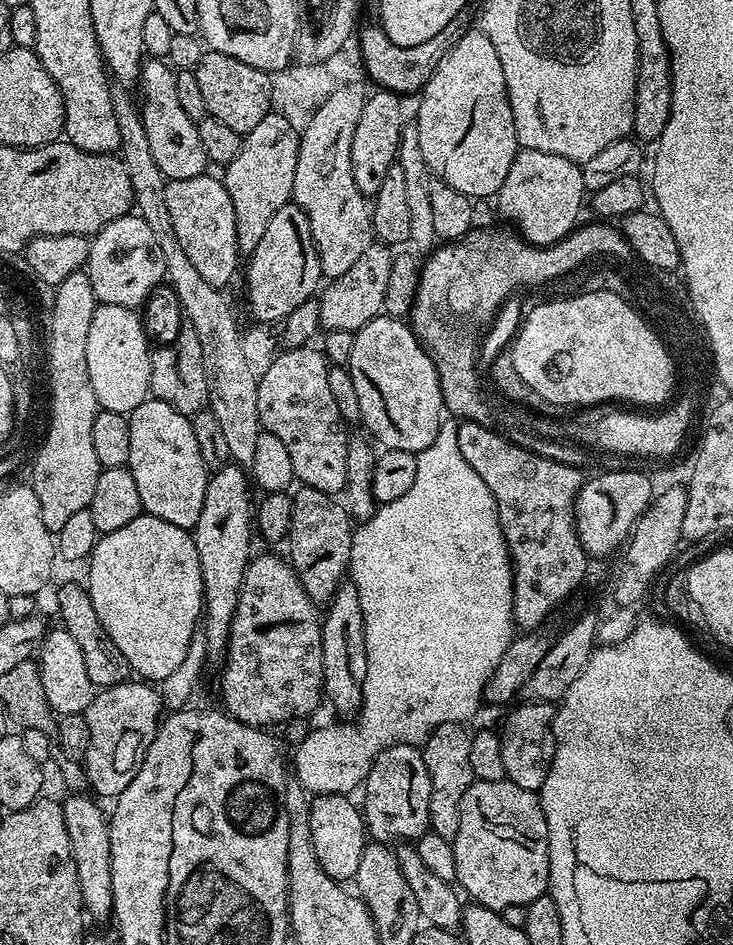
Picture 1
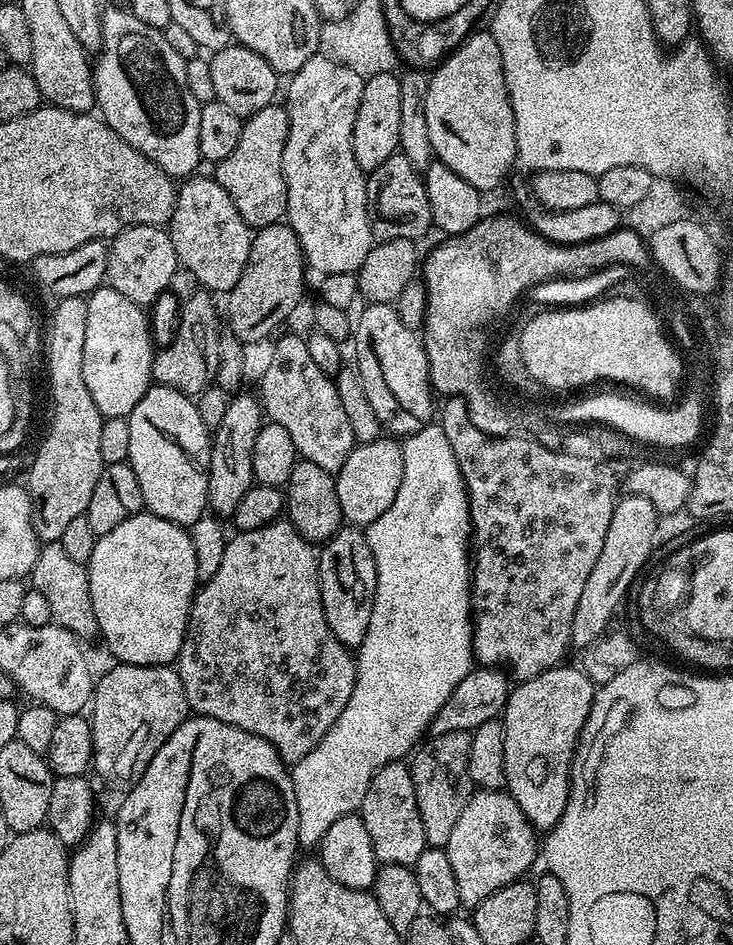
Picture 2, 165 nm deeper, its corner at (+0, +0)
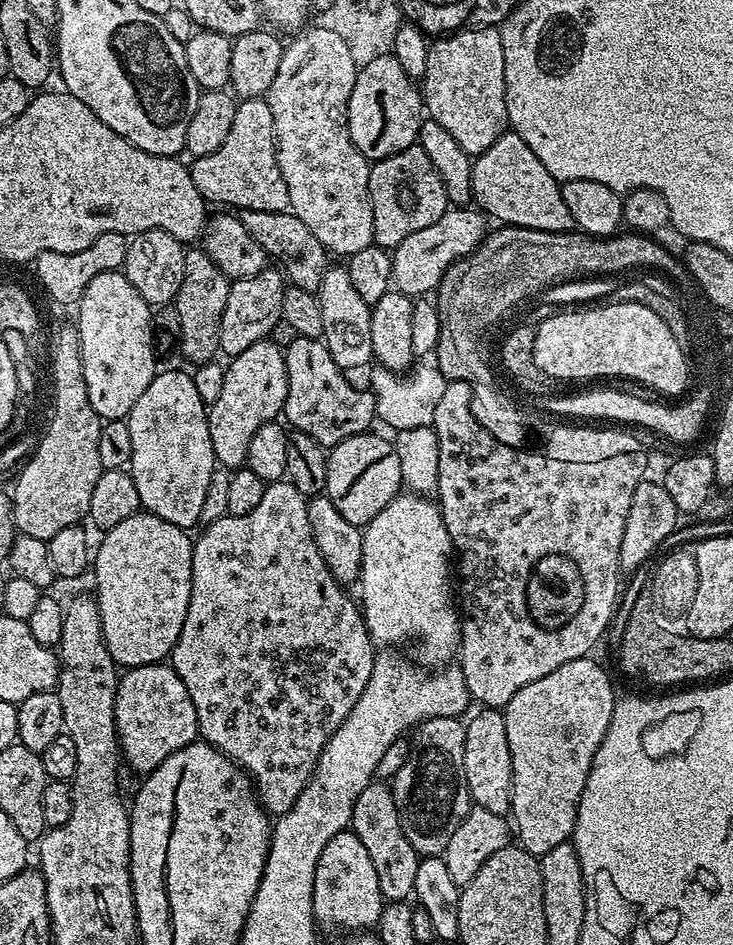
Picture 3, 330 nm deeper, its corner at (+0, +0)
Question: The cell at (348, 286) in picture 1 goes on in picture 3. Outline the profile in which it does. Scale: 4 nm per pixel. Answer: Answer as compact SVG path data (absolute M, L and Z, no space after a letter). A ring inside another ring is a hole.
M452 206L442 214L442 218L438 218L438 222L434 222L434 226L426 226L426 230L410 234L410 238L402 238L402 242L391 253L395 291L413 298L424 298L435 293L452 264L463 256L469 256L484 240L490 228L487 223L489 221L485 213L475 207Z

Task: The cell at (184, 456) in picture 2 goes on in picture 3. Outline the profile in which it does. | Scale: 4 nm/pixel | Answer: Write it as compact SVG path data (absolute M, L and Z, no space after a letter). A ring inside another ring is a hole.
M157 371L156 377L150 382L150 386L146 386L146 390L142 393L142 398L138 398L138 402L134 402L134 410L130 410L130 414L126 418L130 426L130 442L134 446L134 454L132 455L132 463L130 471L134 478L134 486L138 486L138 498L140 499L140 507L145 512L152 513L153 516L162 518L166 522L170 522L174 526L185 530L192 530L196 523L201 523L202 506L206 499L206 490L209 489L211 474L218 467L216 455L210 446L210 426L208 425L208 408L202 398L198 398L198 389L194 387L191 375L184 372L164 372Z

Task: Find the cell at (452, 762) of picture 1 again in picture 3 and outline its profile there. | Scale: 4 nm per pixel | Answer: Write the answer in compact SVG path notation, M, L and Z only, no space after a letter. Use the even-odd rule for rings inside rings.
M435 716L415 725L410 736L412 745L406 762L390 781L394 802L398 806L398 818L402 822L402 834L406 834L406 838L410 838L410 846L414 846L414 850L421 858L443 856L446 842L450 842L454 830L458 830L458 826L462 826L466 814L474 807L472 795L466 786L466 774L462 766L462 750L466 742L464 725L463 719L454 716Z

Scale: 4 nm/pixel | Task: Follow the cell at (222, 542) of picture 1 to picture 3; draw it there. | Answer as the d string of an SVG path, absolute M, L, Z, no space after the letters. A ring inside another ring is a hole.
M275 339L259 340L242 354L227 361L224 373L226 379L218 402L208 408L210 446L216 455L219 467L235 470L245 467L246 450L254 439L258 426L273 423L283 413L288 393L288 375L284 361L284 348L275 344Z

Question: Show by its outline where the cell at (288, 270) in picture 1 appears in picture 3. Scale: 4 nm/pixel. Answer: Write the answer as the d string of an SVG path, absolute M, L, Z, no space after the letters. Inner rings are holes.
M269 266L245 280L229 283L226 310L220 323L220 352L231 358L242 354L246 346L273 335L276 323L281 323L280 307L286 287L285 273L279 267Z

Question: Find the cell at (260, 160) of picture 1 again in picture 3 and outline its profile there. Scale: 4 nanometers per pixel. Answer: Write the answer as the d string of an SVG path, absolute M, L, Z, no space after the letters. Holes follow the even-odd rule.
M244 98L237 103L234 126L226 134L226 142L214 154L195 157L190 171L198 194L209 205L225 204L228 210L289 211L290 194L282 178L276 157L274 114L264 98Z

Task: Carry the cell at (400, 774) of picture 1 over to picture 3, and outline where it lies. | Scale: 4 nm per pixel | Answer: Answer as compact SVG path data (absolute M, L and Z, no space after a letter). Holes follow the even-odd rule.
M373 782L358 794L354 802L354 814L350 831L366 846L374 871L378 873L378 886L385 901L407 901L414 893L414 878L418 875L421 856L410 846L410 838L402 834L402 822L398 818L398 806L394 802L391 787L384 782Z

